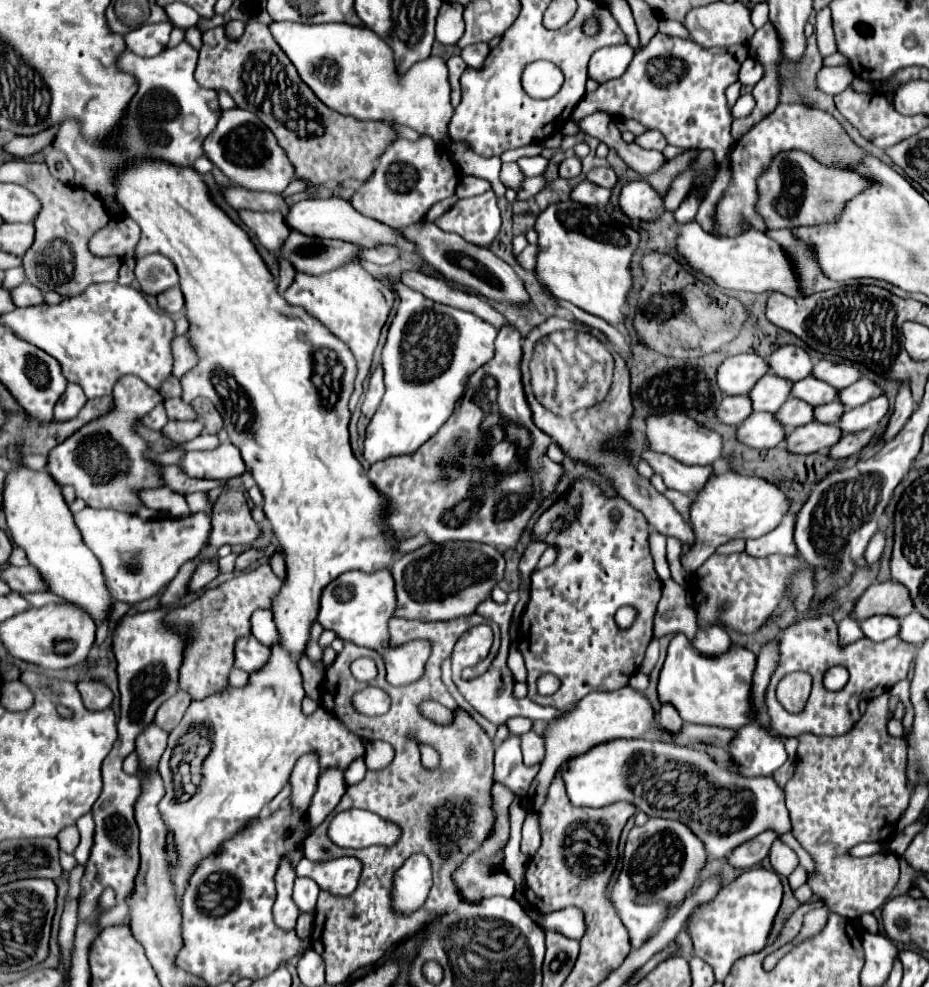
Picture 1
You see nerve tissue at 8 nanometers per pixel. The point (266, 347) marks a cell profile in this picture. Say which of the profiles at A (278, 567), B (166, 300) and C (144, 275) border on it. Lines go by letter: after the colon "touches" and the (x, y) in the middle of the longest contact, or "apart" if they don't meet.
A: touches (285, 567)
B: touches (183, 298)
C: touches (168, 259)

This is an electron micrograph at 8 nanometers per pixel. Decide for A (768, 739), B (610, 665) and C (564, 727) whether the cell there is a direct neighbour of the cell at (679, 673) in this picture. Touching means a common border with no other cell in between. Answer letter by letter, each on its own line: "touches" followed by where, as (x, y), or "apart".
A: touches (745, 725)
B: apart
C: touches (710, 725)

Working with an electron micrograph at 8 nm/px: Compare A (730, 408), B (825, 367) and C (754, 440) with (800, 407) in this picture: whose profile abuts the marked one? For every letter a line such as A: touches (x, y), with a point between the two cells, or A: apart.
A: apart
B: apart
C: touches (780, 422)

